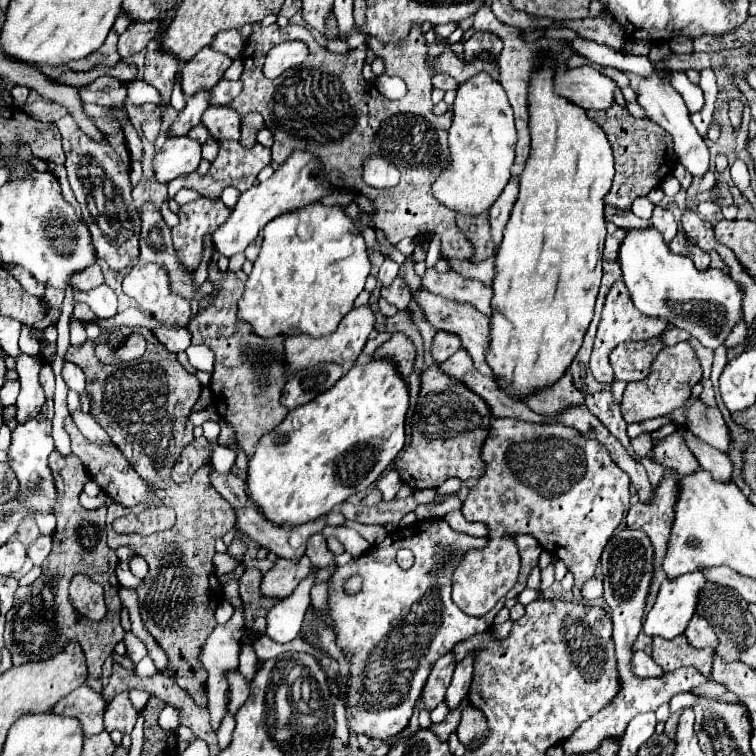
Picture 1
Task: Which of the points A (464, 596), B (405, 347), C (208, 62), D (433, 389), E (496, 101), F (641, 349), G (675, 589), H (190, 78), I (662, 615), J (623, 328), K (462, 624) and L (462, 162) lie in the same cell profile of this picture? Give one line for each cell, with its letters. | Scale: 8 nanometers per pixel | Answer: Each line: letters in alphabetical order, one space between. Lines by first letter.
A
B
C H
D
E L
F
G I
J
K

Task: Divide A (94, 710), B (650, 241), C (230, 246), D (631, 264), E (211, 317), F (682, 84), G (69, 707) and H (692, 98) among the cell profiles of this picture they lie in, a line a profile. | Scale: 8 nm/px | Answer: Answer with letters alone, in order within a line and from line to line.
A G
B D
C
E
F H

